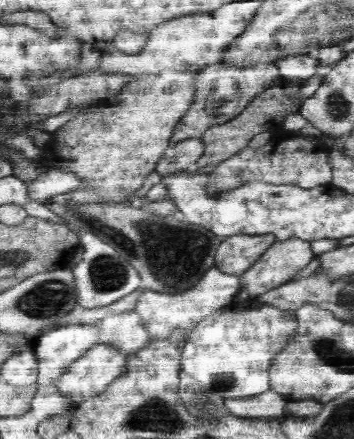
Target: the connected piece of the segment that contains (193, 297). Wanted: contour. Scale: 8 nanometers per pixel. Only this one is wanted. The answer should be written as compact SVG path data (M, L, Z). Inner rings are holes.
M216 267L205 272L203 279L190 291L178 293L177 295L160 294L148 289L140 291L132 312L141 319L141 324L151 338L164 336L172 328L183 327L185 330L192 330L196 322L202 320L202 316L210 312L224 308L230 301L233 301L240 291L246 287L242 275L229 275Z

